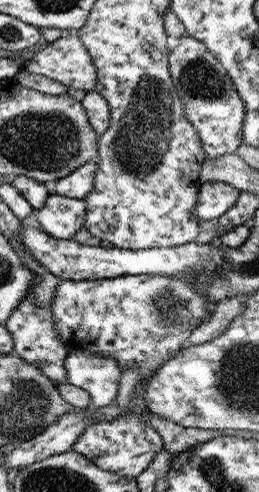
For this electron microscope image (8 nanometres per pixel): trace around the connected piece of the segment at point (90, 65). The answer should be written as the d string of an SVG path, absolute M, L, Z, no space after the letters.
M69 32L68 35L63 35L53 42L48 42L44 49L41 49L27 61L24 69L29 73L36 73L37 75L43 75L43 77L49 77L53 81L59 81L67 88L84 89L87 92L94 91L98 83L97 67L92 61L89 50L76 32L73 34Z

